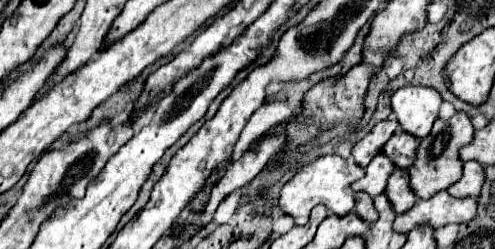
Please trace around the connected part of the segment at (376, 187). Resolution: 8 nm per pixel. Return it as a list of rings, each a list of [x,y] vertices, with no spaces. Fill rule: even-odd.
[[[378,154],[376,158],[372,158],[372,162],[366,166],[366,174],[364,178],[356,180],[352,184],[352,190],[354,192],[368,192],[372,198],[378,196],[380,192],[384,192],[384,186],[386,186],[386,180],[388,176],[394,172],[394,164],[384,156],[384,154]]]

